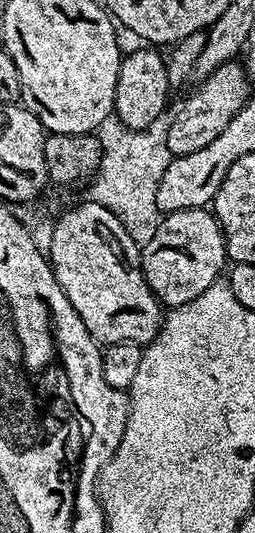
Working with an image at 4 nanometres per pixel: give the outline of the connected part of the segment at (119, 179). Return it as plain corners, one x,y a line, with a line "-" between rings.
113,115
102,119
98,136
102,152
100,168
96,170
90,181
92,184
91,200
106,207
106,211
110,211
110,215
114,215
114,219
118,219
118,223
122,223
122,227
126,227
126,235
130,235
130,239
134,239
134,243
142,247
146,243
150,243
154,231
158,231
162,220
162,210
158,207
158,199
156,198
158,183
162,183
162,174
166,171
166,167
170,167
173,159
168,146
167,128
163,124
157,123
145,129
127,129

